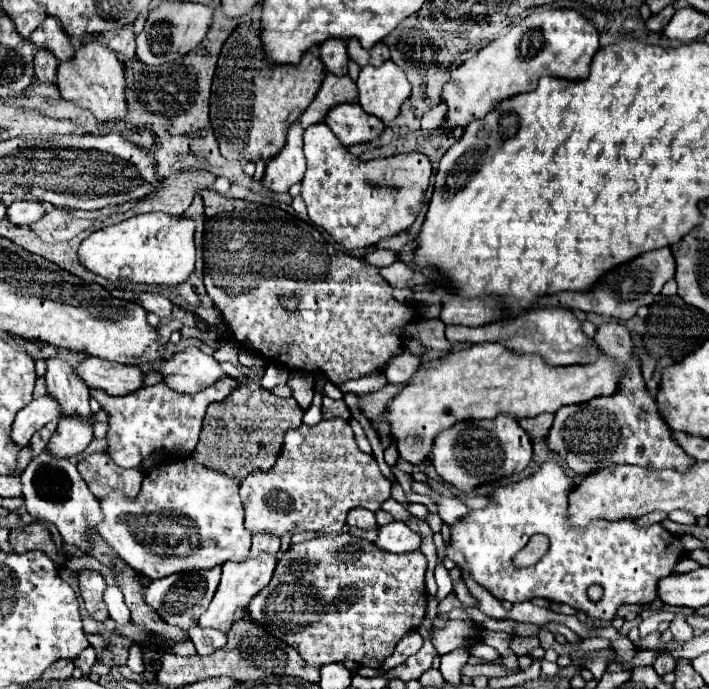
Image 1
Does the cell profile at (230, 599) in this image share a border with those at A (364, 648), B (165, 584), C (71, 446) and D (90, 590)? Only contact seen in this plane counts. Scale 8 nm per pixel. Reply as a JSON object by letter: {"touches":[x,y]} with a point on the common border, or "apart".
{"A":{"touches":[265,587]},"B":{"touches":[212,596]},"C":"apart","D":"apart"}

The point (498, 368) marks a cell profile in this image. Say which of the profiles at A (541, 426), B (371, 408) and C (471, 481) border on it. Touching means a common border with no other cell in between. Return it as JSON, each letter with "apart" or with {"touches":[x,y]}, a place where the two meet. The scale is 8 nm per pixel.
{"A":{"touches":[536,415]},"B":{"touches":[392,398]},"C":{"touches":[468,420]}}

